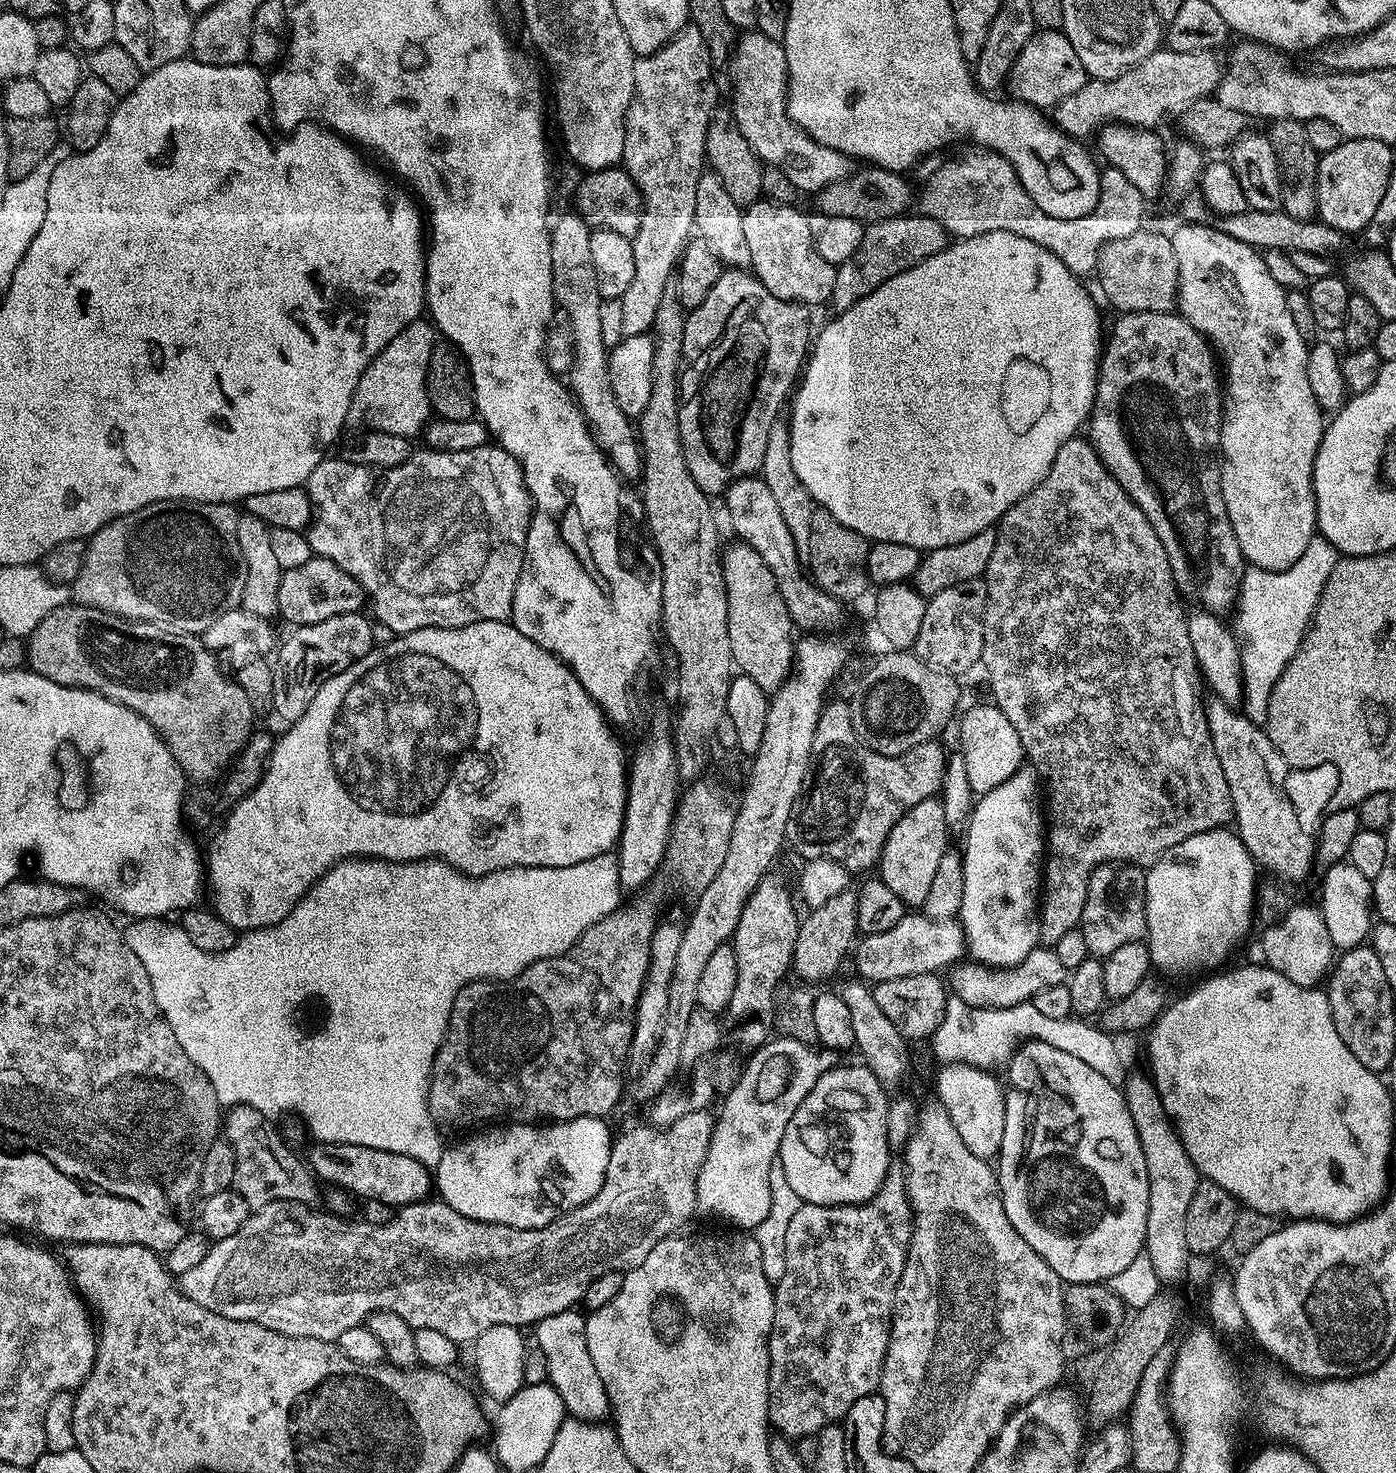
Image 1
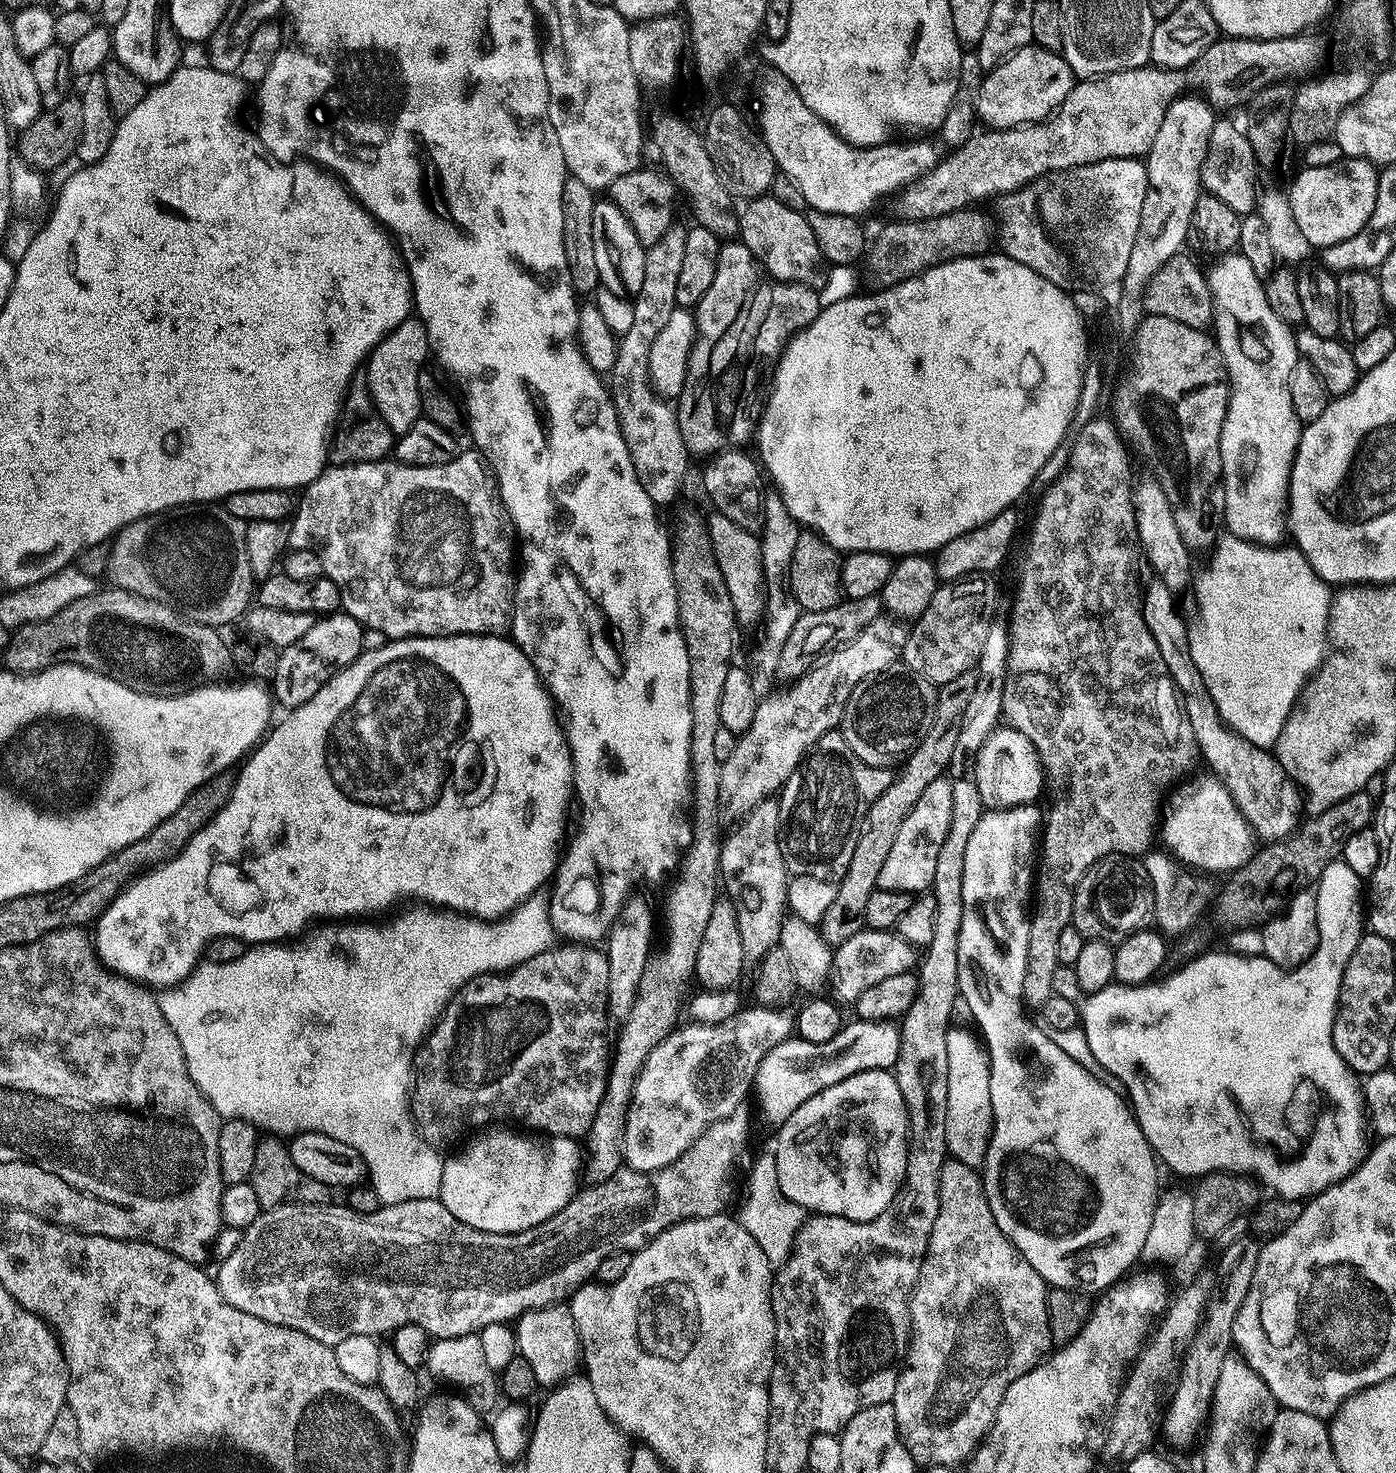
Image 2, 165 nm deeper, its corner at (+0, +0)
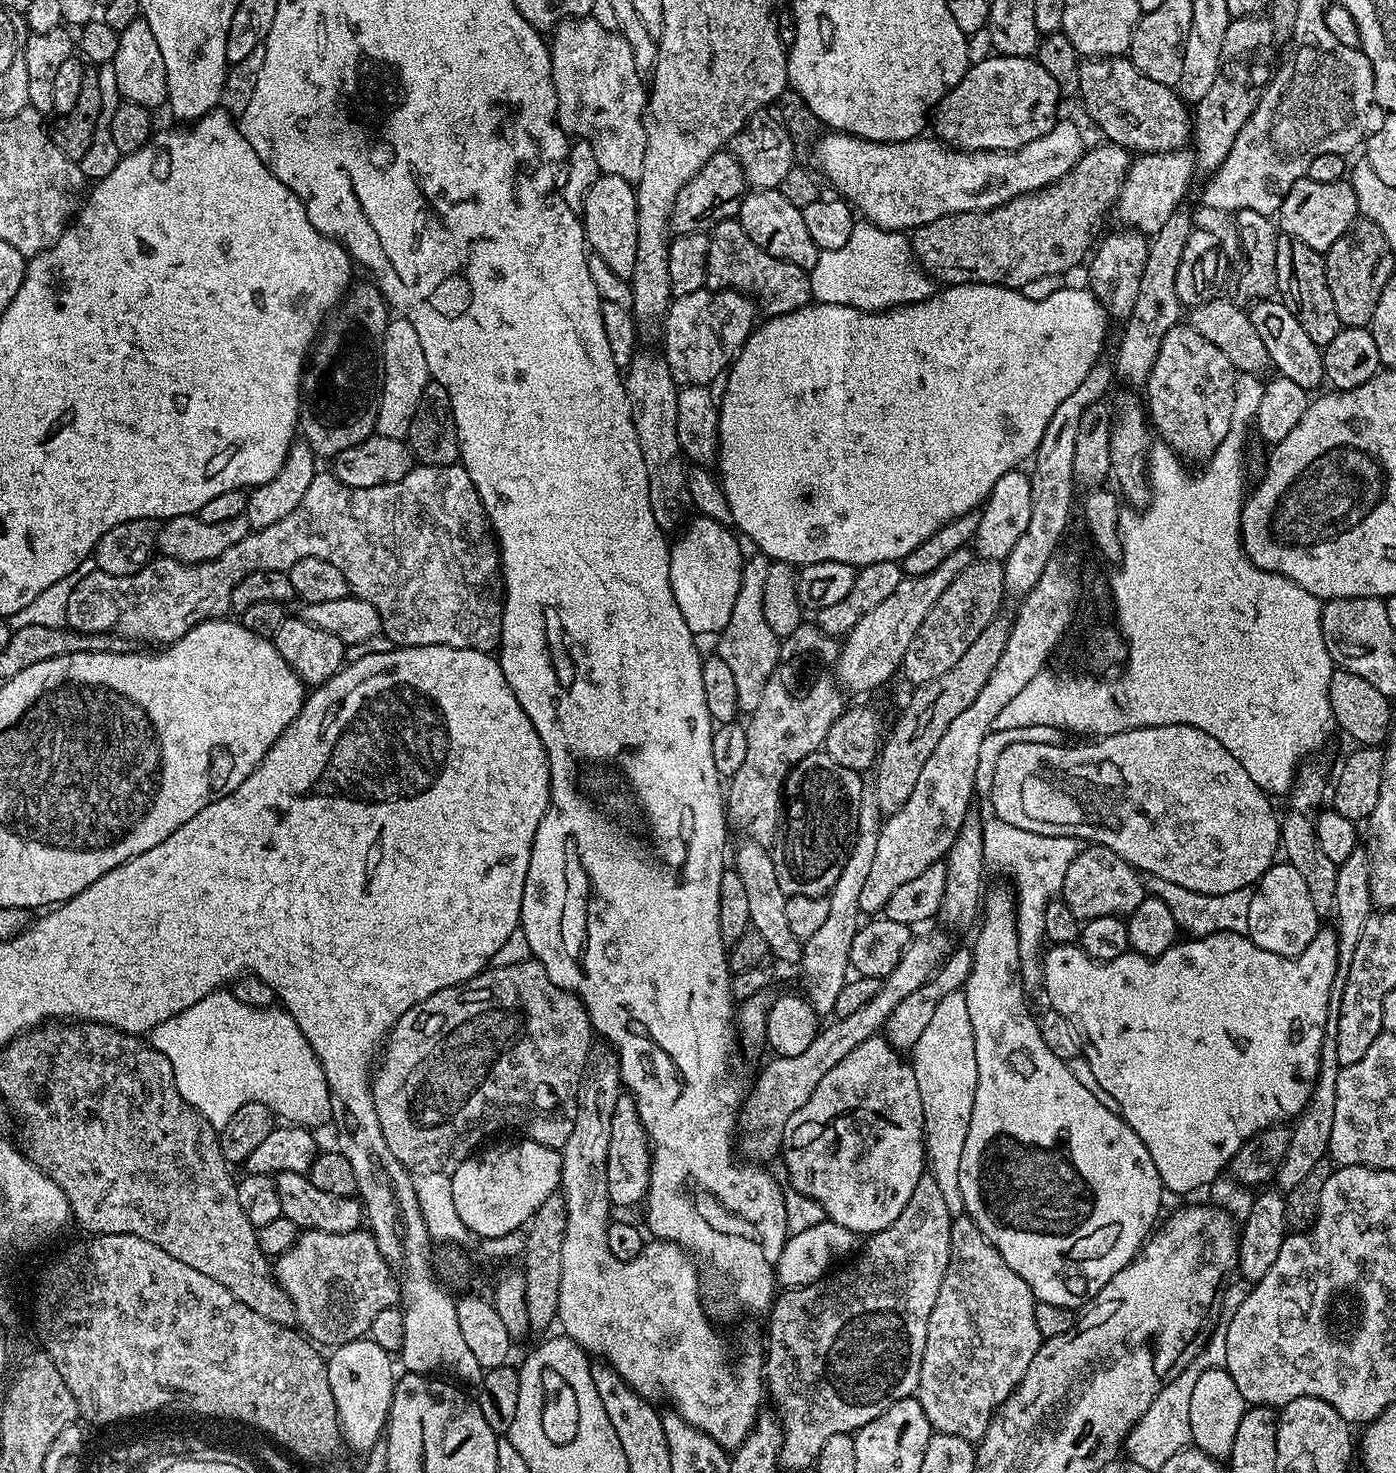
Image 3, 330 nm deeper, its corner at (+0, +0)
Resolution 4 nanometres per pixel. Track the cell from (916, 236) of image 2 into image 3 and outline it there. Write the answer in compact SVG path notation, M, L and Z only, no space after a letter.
M1100 142L1067 176L1041 192L1019 196L989 212L943 216L923 224L911 233L912 252L933 281L941 280L944 286L1001 284L1022 290L1034 278L1063 277L1093 251L1104 219L1120 199L1129 163L1129 149Z

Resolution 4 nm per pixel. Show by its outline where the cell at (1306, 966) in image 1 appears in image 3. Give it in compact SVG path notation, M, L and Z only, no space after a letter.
M1287 862L1273 863L1268 873L1258 881L1258 887L1252 895L1246 933L1248 939L1262 946L1262 950L1270 950L1270 954L1301 956L1310 942L1314 942L1321 927L1322 918L1310 900L1310 890L1306 890L1302 874L1298 874L1298 870L1294 870L1294 866Z

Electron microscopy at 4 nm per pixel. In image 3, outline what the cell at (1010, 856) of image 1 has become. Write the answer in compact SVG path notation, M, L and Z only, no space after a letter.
M996 888L991 892L992 889L982 900L982 923L979 925L979 928L981 927L980 933L976 936L976 945L971 945L970 948L972 953L972 969L968 975L968 981L964 983L962 989L966 998L966 1006L970 1009L970 1026L974 1026L974 1054L978 1058L978 1090L974 1094L974 1110L970 1114L970 1130L966 1130L966 1146L962 1149L962 1166L958 1166L958 1186L962 1190L964 1212L978 1226L978 1230L982 1230L982 1234L986 1234L986 1238L998 1250L998 1254L1002 1254L1002 1258L1006 1258L1006 1266L1010 1266L1010 1270L1014 1270L1014 1274L1018 1274L1018 1278L1022 1278L1022 1282L1026 1282L1026 1286L1030 1286L1030 1290L1036 1295L1037 1301L1050 1302L1054 1306L1066 1306L1067 1308L1076 1310L1081 1306L1087 1305L1098 1294L1098 1290L1102 1290L1102 1286L1106 1286L1106 1282L1110 1282L1110 1278L1114 1278L1114 1274L1118 1274L1118 1270L1122 1270L1136 1259L1136 1253L1144 1247L1150 1233L1157 1227L1158 1219L1156 1220L1156 1215L1160 1212L1160 1192L1162 1193L1160 1175L1154 1166L1154 1158L1150 1158L1150 1150L1146 1150L1146 1146L1142 1144L1142 1138L1138 1138L1138 1134L1134 1134L1132 1127L1124 1121L1124 1117L1119 1112L1108 1110L1094 1094L1086 1090L1085 1086L1082 1086L1069 1070L1069 1061L1058 1058L1058 1054L1054 1054L1053 1050L1046 1046L1046 1042L1043 1041L1037 1017L1035 1015L1032 1017L1030 1010L1032 1008L1029 1001L1025 999L1023 984L1020 981L1019 938L1018 930L1016 929L1017 901L1014 899L1013 893L1011 891L1008 893L1004 888Z

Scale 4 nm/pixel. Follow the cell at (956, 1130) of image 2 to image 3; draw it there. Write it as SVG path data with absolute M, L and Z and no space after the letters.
M963 991L952 992L934 1010L922 1038L910 1049L910 1063L914 1079L918 1081L918 1094L922 1094L922 1114L924 1115L924 1142L926 1145L926 1168L938 1182L949 1212L964 1212L962 1190L958 1186L958 1166L962 1166L962 1149L966 1146L966 1130L970 1130L970 1114L974 1110L974 1094L978 1090L978 1058L974 1054L974 1026L970 1026L970 1009L966 1006Z

